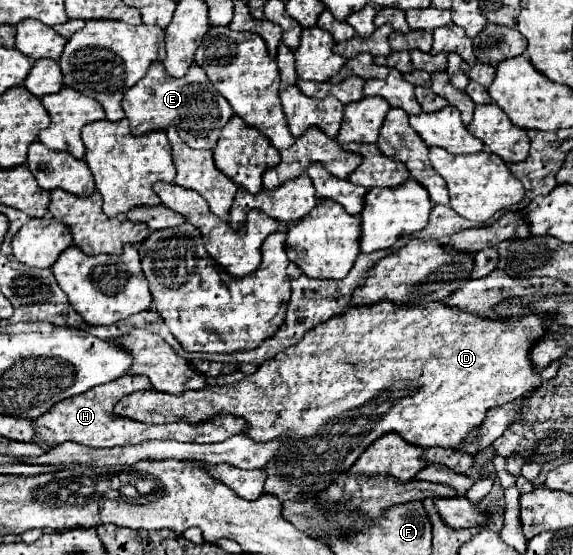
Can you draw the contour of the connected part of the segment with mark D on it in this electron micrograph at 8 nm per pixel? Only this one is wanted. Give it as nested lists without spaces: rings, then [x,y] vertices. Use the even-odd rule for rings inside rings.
[[[381,302],[381,304],[375,304],[375,306],[349,308],[343,316],[335,316],[333,320],[327,320],[325,324],[319,324],[317,328],[309,330],[297,346],[287,348],[277,358],[259,366],[255,374],[245,376],[237,384],[225,384],[225,386],[207,384],[201,390],[189,390],[189,392],[183,392],[179,396],[157,392],[157,390],[133,392],[129,396],[123,396],[123,400],[115,406],[115,416],[123,416],[123,418],[143,422],[143,424],[167,424],[167,422],[179,422],[179,420],[189,422],[189,424],[201,424],[201,422],[207,422],[215,416],[231,414],[231,416],[237,416],[237,418],[241,416],[247,422],[245,434],[255,442],[269,442],[269,440],[275,440],[279,436],[287,436],[289,440],[275,452],[273,458],[269,458],[269,462],[265,466],[267,480],[265,480],[263,494],[273,494],[281,502],[295,500],[295,498],[301,498],[303,494],[317,494],[317,492],[327,490],[329,484],[333,484],[339,474],[347,472],[355,464],[355,460],[365,452],[365,448],[369,448],[377,438],[381,438],[385,434],[391,434],[391,432],[399,434],[405,442],[409,442],[413,446],[419,446],[419,448],[431,448],[431,446],[457,448],[457,444],[461,444],[461,440],[465,440],[465,436],[471,430],[481,426],[481,422],[487,418],[487,412],[491,408],[497,408],[497,406],[503,406],[507,402],[519,400],[519,398],[533,392],[537,386],[541,386],[543,382],[547,382],[555,376],[555,372],[557,372],[555,364],[549,364],[547,370],[535,370],[529,364],[529,348],[535,344],[535,340],[541,338],[541,334],[545,334],[547,322],[551,322],[551,320],[553,320],[551,316],[541,316],[541,314],[533,314],[533,312],[527,314],[527,316],[517,316],[517,318],[485,320],[485,318],[479,318],[479,316],[463,312],[463,310],[449,308],[443,302],[429,302],[427,306],[397,306],[397,304],[391,304],[391,302]]]

